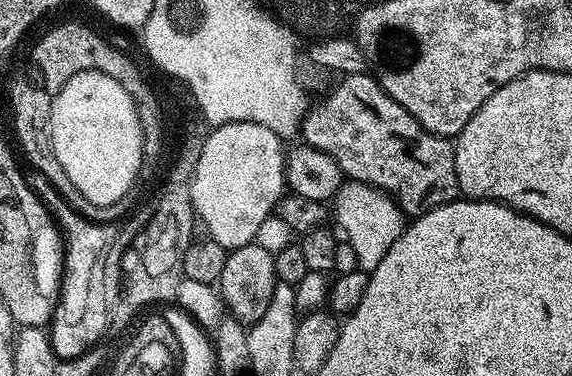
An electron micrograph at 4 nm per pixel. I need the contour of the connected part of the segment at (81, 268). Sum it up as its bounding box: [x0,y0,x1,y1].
[23,171,149,360]

